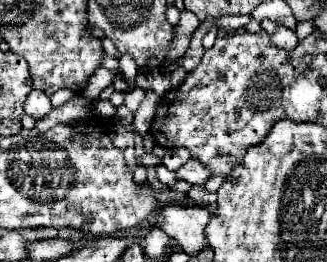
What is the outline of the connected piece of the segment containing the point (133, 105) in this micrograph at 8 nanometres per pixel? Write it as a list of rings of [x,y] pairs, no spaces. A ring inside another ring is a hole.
[[[136,87],[128,94],[128,97],[124,99],[124,105],[126,105],[130,111],[136,111],[136,109],[138,109],[138,105],[140,105],[140,101],[144,99],[144,95],[146,95],[146,91]]]

